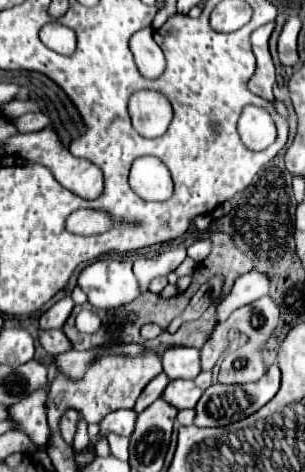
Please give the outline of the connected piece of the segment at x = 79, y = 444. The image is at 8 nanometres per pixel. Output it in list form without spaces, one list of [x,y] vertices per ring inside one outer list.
[[[80,417],[78,419],[78,425],[76,425],[76,435],[74,435],[74,443],[72,443],[72,447],[74,447],[74,451],[84,451],[86,447],[88,447],[88,443],[90,443],[90,437],[88,437],[88,423],[84,423],[84,417]]]

